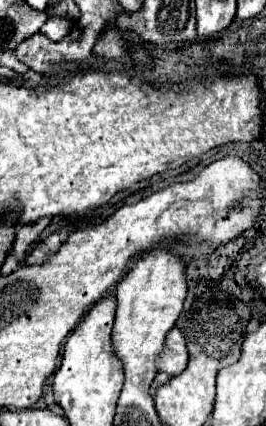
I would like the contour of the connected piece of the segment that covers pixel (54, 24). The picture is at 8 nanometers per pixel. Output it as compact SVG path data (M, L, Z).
M49 17L45 21L45 25L41 27L41 33L47 35L49 39L53 39L53 41L63 39L69 31L71 31L71 21L63 19L63 17Z

